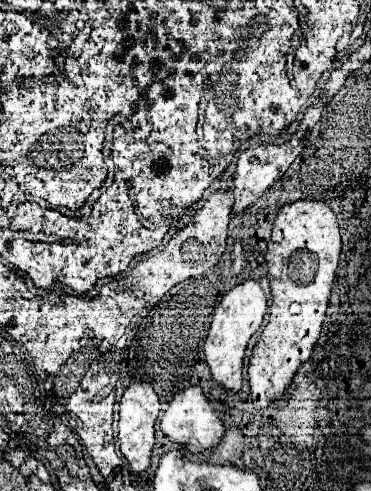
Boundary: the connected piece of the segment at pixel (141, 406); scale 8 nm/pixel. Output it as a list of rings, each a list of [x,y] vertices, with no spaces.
[[[133,378],[119,402],[119,444],[121,452],[131,464],[133,472],[143,472],[149,466],[151,450],[155,446],[155,420],[159,414],[159,396],[149,382]]]

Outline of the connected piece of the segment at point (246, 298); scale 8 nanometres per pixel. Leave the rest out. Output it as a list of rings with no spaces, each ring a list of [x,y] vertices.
[[[245,280],[231,288],[221,304],[215,308],[213,318],[209,326],[209,334],[205,338],[205,360],[211,368],[213,380],[219,382],[223,388],[239,392],[241,390],[241,372],[243,372],[243,358],[245,358],[245,348],[251,336],[257,332],[257,328],[263,322],[267,310],[267,296],[259,284],[259,280]]]

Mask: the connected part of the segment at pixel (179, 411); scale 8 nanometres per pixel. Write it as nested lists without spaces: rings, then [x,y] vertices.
[[[189,386],[189,388],[177,392],[173,396],[173,400],[169,402],[169,408],[165,410],[165,414],[161,418],[161,430],[165,436],[169,436],[173,442],[179,442],[183,448],[187,448],[191,452],[201,452],[201,450],[217,446],[221,442],[225,426],[219,420],[219,416],[215,414],[215,410],[211,408],[201,386]]]

